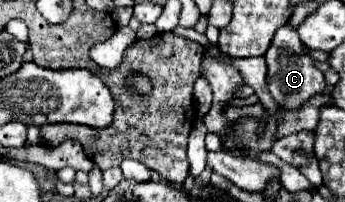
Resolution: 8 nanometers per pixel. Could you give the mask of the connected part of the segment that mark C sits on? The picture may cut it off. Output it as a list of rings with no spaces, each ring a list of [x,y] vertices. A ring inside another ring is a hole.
[[[290,23],[278,27],[268,51],[264,53],[264,61],[268,67],[268,75],[266,75],[268,89],[270,89],[272,99],[278,105],[276,115],[280,119],[286,113],[298,113],[310,101],[310,97],[314,97],[316,93],[322,93],[326,89],[324,73],[320,69],[316,69],[316,61],[306,53],[306,45],[300,41],[298,29],[292,27]]]

